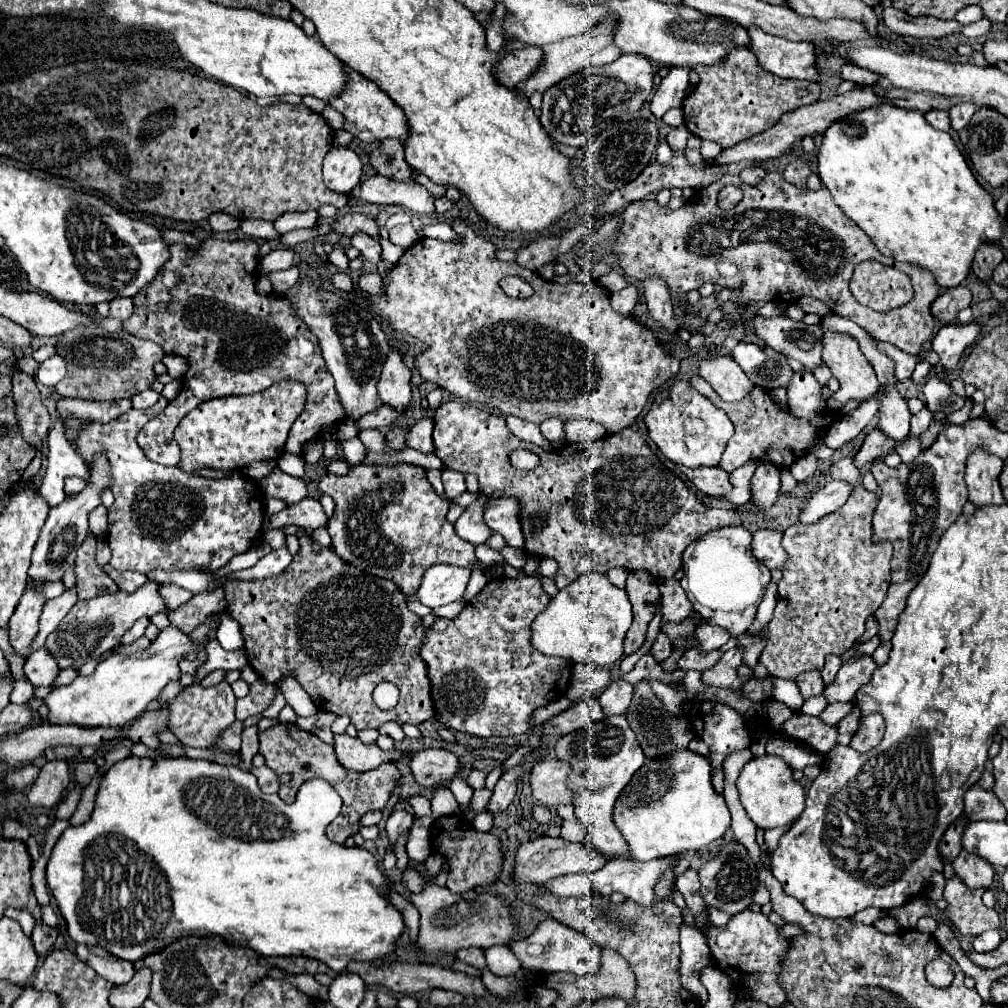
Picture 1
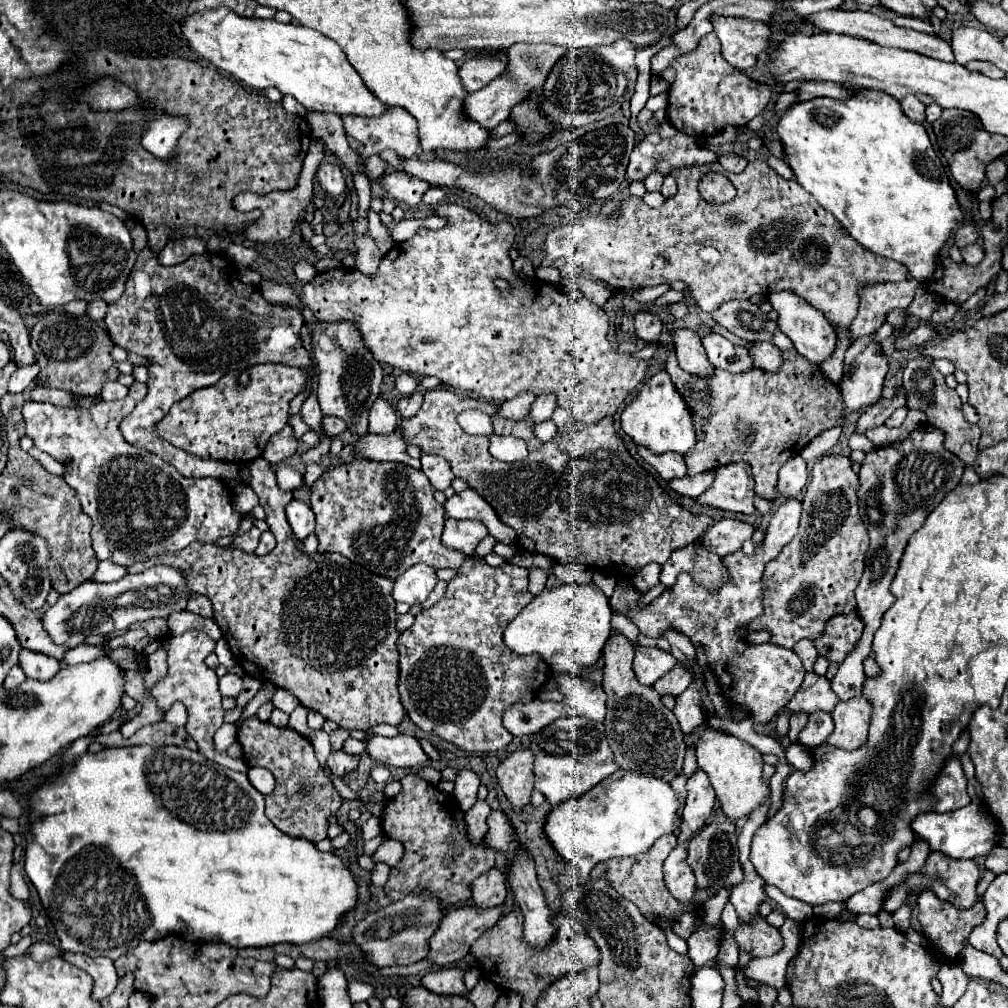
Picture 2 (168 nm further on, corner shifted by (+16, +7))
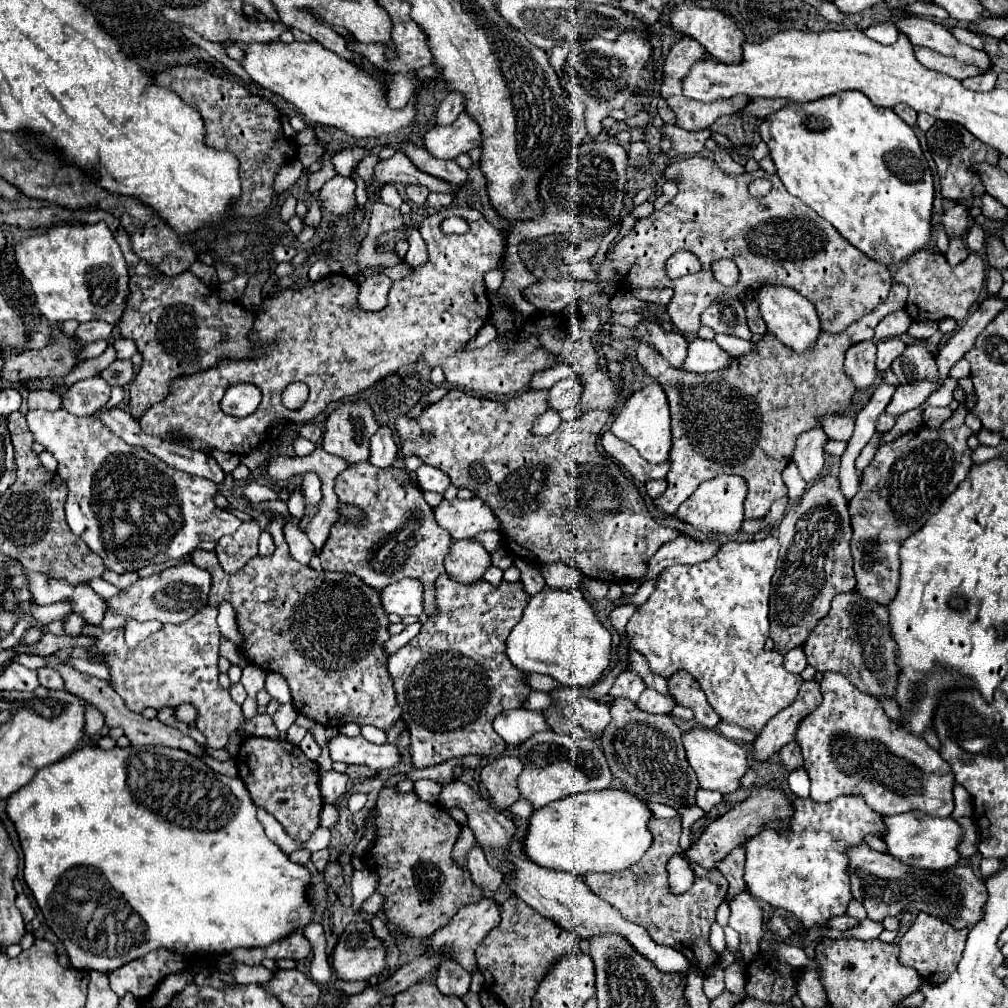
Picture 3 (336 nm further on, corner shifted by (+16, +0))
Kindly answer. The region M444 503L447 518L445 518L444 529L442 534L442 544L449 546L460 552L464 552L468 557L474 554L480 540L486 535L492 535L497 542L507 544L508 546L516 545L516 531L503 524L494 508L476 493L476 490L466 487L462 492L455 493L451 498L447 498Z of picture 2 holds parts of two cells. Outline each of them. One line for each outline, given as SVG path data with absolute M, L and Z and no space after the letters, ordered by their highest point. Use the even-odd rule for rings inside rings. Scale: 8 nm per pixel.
M466 487L462 492L447 498L445 502L447 517L455 520L479 521L497 542L508 546L516 545L516 531L499 520L494 508L480 494L477 494L476 490Z
M447 517L441 539L444 546L464 552L470 557L486 535L489 535L488 529L479 521L455 520Z

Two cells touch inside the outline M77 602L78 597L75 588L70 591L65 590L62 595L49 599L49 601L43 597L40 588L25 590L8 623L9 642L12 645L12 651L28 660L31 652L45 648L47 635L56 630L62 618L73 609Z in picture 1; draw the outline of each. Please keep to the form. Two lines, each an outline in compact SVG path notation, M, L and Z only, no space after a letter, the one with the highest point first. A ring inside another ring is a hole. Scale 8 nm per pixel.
M40 588L25 590L9 619L8 632L12 651L26 660L31 655L31 645L36 638L45 601L47 600Z
M75 588L70 591L65 590L62 595L45 601L36 638L33 639L31 645L31 652L45 648L47 635L56 630L62 618L73 609L77 602L78 597Z

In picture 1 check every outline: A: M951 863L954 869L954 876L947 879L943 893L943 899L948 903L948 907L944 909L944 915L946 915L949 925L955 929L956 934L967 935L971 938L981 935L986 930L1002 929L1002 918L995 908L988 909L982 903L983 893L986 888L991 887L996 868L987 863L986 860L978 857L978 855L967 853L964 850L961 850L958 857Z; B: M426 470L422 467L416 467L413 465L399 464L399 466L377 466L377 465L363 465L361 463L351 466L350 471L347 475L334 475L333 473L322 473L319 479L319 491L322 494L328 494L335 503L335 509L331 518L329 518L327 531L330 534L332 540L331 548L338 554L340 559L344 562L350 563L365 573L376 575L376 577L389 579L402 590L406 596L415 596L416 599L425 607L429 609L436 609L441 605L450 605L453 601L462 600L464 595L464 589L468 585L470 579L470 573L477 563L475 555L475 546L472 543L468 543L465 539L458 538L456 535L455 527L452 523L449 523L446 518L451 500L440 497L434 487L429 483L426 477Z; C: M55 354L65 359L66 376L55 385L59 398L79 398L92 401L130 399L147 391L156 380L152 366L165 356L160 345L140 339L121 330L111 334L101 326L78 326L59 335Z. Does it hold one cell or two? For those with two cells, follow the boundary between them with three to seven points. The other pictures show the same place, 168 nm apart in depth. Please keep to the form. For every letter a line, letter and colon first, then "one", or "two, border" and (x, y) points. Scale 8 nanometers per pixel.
A: two, border (954, 876), (970, 888), (985, 888)
B: two, border (471, 569), (456, 564), (432, 564), (421, 576), (420, 584), (414, 593), (415, 595)
C: one

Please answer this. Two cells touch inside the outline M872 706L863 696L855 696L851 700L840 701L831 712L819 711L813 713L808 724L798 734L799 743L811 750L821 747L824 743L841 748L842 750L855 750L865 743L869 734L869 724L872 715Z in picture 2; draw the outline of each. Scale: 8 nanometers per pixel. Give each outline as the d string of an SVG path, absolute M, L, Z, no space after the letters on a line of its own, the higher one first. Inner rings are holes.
M863 696L838 702L831 713L835 728L825 743L848 751L860 748L869 734L871 711L869 700Z
M815 712L809 717L808 724L798 734L799 743L815 750L825 743L834 728L831 712Z

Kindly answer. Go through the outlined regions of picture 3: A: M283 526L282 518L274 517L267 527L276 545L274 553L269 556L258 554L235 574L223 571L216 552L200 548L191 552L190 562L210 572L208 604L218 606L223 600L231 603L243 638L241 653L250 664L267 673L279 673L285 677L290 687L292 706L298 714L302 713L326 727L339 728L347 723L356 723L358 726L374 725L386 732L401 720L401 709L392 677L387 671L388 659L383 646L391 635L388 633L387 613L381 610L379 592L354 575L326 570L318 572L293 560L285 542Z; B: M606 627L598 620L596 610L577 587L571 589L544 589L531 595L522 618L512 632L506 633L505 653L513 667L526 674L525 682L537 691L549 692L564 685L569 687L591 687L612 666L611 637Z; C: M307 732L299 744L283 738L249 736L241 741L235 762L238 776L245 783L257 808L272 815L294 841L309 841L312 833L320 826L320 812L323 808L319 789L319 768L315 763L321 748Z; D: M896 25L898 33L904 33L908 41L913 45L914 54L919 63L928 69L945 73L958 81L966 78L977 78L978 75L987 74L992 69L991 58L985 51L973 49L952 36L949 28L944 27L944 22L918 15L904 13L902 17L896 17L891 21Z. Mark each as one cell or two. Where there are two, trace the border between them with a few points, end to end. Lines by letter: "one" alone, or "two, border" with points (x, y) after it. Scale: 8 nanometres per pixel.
A: one
B: two, border (526, 675), (529, 672), (547, 674), (560, 685)
C: two, border (297, 744), (305, 754), (314, 761)
D: two, border (913, 47), (925, 46), (963, 62), (981, 64), (989, 69)

